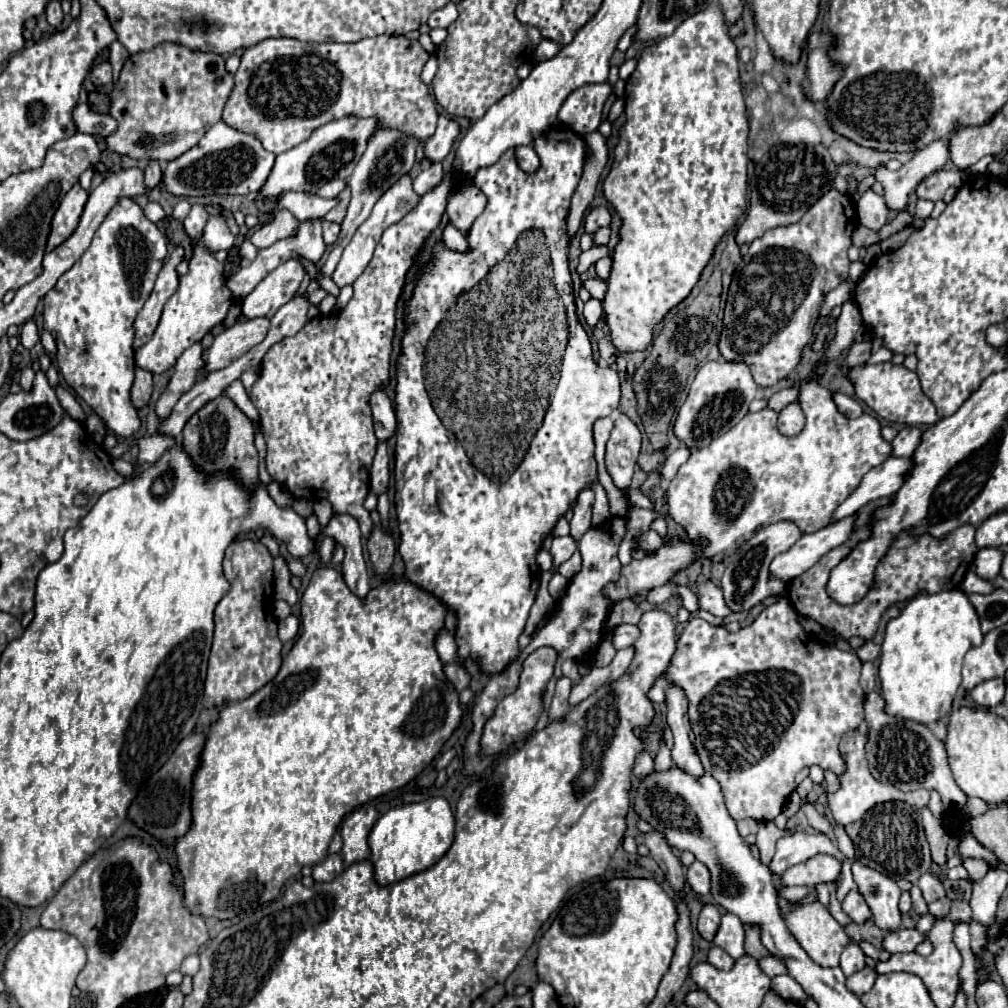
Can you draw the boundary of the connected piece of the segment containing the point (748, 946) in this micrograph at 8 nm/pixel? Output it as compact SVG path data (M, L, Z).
M743 924L743 928L745 928L745 954L749 954L757 960L761 960L765 956L771 956L771 952L761 942L761 928L757 924L755 926Z

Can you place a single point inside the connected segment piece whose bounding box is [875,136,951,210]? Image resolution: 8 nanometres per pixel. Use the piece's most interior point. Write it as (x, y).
(934, 157)

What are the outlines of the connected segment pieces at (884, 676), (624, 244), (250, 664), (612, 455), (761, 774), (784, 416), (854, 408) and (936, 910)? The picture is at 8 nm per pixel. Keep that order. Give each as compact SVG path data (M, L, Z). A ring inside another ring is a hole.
M943 590L937 594L917 594L907 602L903 612L887 622L887 634L881 646L879 660L879 680L883 698L887 702L887 714L897 718L915 720L921 724L931 724L951 710L951 702L961 684L961 662L969 648L983 642L983 632L979 628L979 616L963 590Z
M711 6L711 10L701 10L687 18L671 36L661 38L653 46L647 46L641 56L635 72L627 80L625 86L625 116L627 122L619 130L619 142L615 146L615 158L609 170L609 176L603 182L603 194L609 204L613 204L615 212L623 220L619 228L619 244L615 246L613 252L613 270L607 280L609 292L603 300L603 310L605 310L605 322L609 326L609 334L613 340L613 346L619 352L635 352L635 350L647 350L649 344L653 342L653 330L655 326L667 316L667 312L683 302L689 292L695 288L699 282L699 276L703 268L709 264L715 246L719 240L725 236L731 226L743 216L747 210L747 116L745 116L745 102L743 102L743 90L741 90L741 80L739 80L739 70L737 70L737 46L727 34L727 24L723 18L723 12L719 6Z
M233 540L225 552L223 574L227 574L227 582L231 590L219 600L215 608L215 636L209 654L207 678L205 678L205 694L203 702L207 708L221 706L225 702L235 702L249 698L255 690L263 688L267 682L275 678L281 668L281 640L277 638L277 620L273 616L273 556L269 550L255 540Z
M621 414L615 420L611 438L607 442L607 454L605 454L605 464L607 470L615 482L617 488L621 488L623 492L627 490L631 476L633 476L633 468L639 456L639 448L641 448L641 432L637 428L637 424L633 420L629 420L625 414Z
M783 598L767 606L753 624L733 634L701 618L687 622L677 640L669 678L687 692L697 754L705 772L721 784L733 820L753 818L765 822L779 816L795 790L795 774L805 766L819 764L835 774L843 772L845 762L837 750L839 740L847 730L859 728L865 718L865 692L859 686L859 676L859 656L835 646L823 646L823 642L811 638L797 622L791 602Z
M791 404L779 412L779 432L783 436L797 436L805 428L805 414L799 404Z
M837 392L837 394L833 394L833 400L835 400L839 412L845 414L847 418L859 418L859 416L863 414L861 404L859 404L855 398L847 396L847 394L839 394L839 392Z
M948 898L938 899L933 902L933 904L929 904L929 913L933 914L933 916L937 917L938 914L949 913L951 910L951 900Z

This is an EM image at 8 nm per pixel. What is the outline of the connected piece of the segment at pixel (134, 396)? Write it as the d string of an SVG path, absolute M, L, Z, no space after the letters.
M137 368L135 370L135 382L131 388L131 402L135 408L143 408L147 406L147 402L151 400L151 392L153 392L153 376L147 370Z

